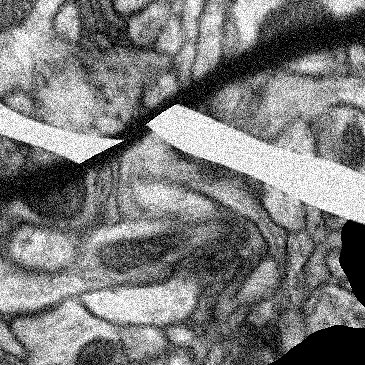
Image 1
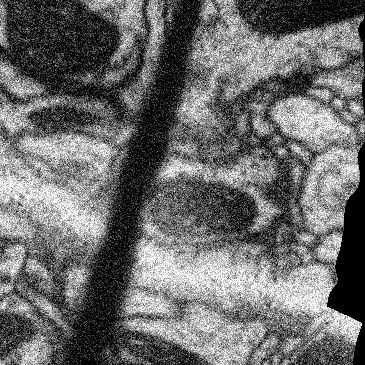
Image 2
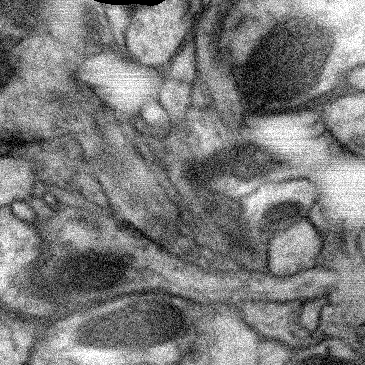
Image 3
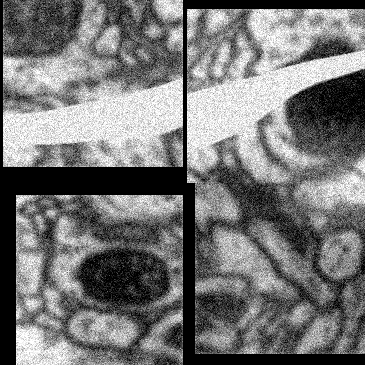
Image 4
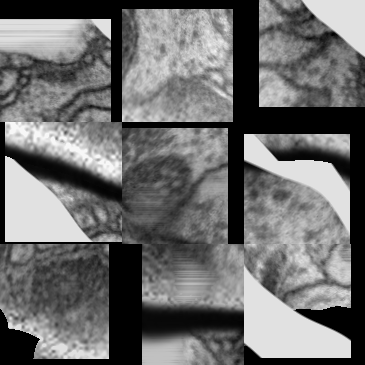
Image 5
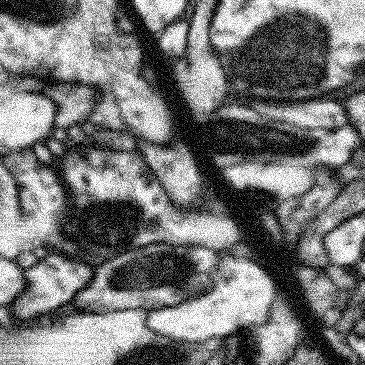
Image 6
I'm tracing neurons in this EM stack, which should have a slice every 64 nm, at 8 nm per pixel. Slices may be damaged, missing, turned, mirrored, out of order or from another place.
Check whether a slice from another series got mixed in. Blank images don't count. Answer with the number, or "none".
5

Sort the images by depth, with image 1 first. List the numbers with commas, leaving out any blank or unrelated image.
1, 4, 2, 6, 3

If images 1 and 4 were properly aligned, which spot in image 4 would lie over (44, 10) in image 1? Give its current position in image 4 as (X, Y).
(82, 37)

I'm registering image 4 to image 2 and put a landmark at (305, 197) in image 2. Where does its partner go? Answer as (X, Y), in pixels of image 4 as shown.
(37, 254)

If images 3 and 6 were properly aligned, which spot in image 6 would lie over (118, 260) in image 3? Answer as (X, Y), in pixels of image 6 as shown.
(132, 214)

